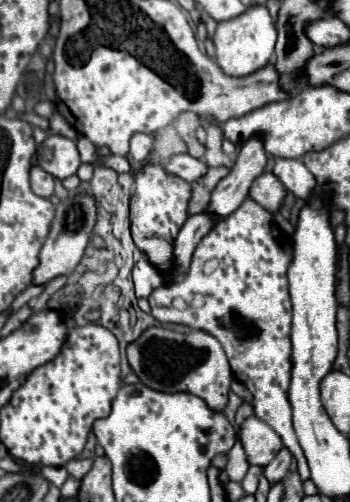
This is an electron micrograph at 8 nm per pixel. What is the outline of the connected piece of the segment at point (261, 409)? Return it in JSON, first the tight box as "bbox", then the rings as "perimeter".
{"bbox":[149,200,310,480],"perimeter":[[[245,200],[199,242],[185,278],[151,292],[149,304],[155,320],[205,330],[221,342],[235,378],[243,382],[255,398],[255,416],[283,438],[285,448],[297,458],[301,480],[307,480],[310,471],[291,424],[291,404],[287,400],[293,366],[287,281],[291,260],[293,248],[273,220],[273,214],[255,200]]]}

